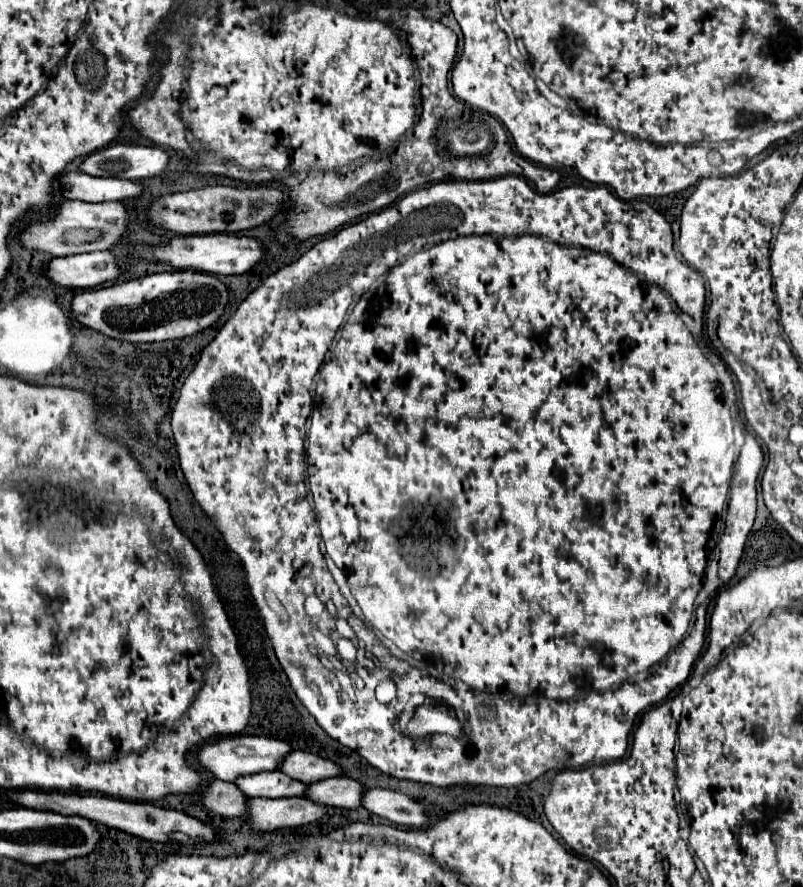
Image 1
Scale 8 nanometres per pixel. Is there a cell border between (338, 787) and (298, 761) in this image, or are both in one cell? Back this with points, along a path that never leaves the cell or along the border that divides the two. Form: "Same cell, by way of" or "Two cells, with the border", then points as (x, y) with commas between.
Two cells, with the border (306, 785), (316, 782), (317, 780), (339, 777), (342, 775)

